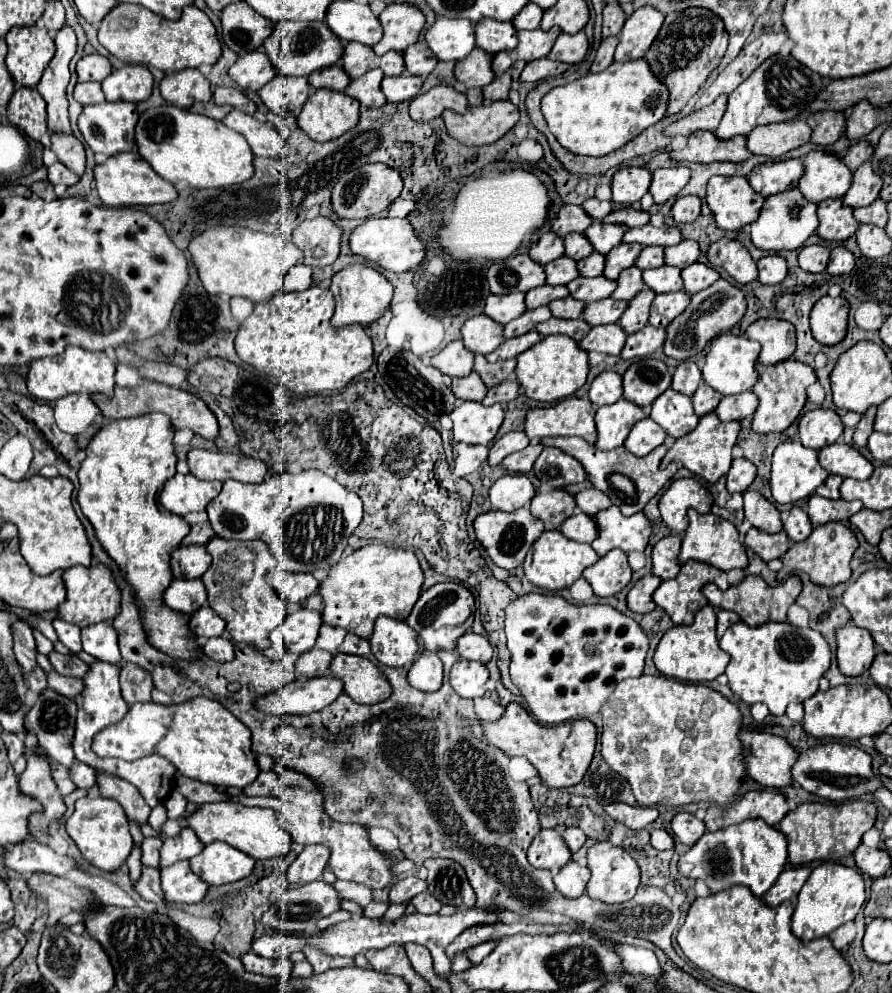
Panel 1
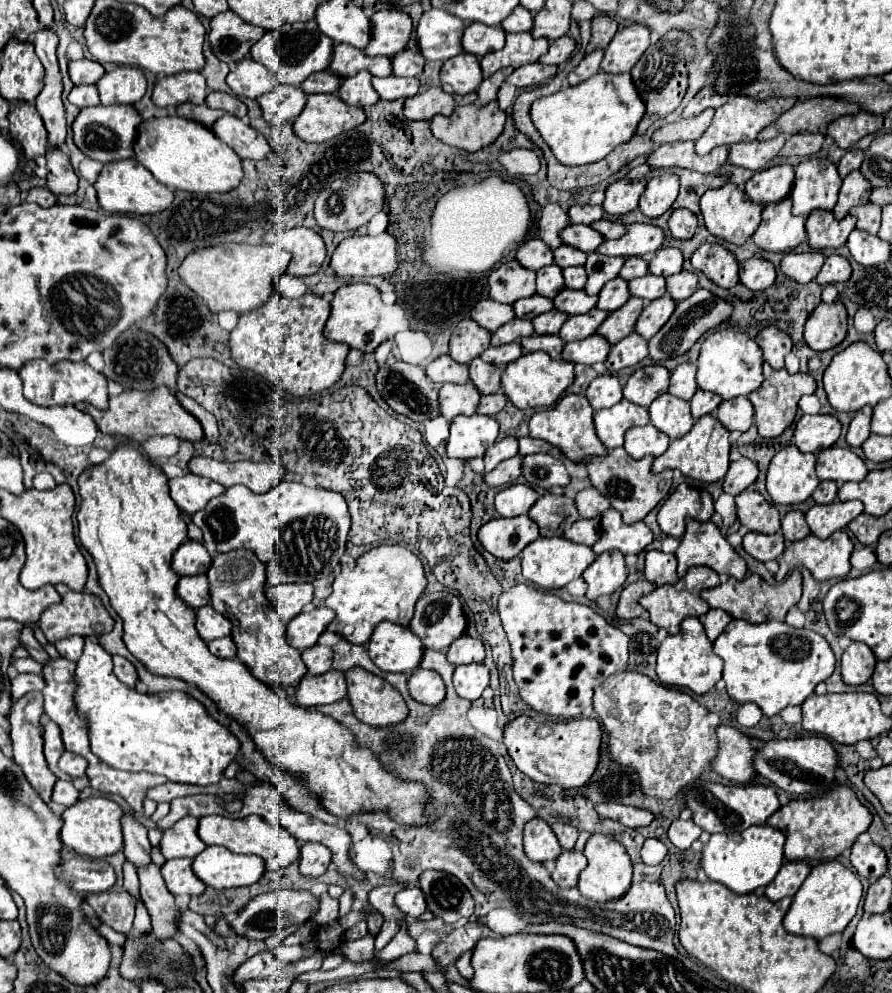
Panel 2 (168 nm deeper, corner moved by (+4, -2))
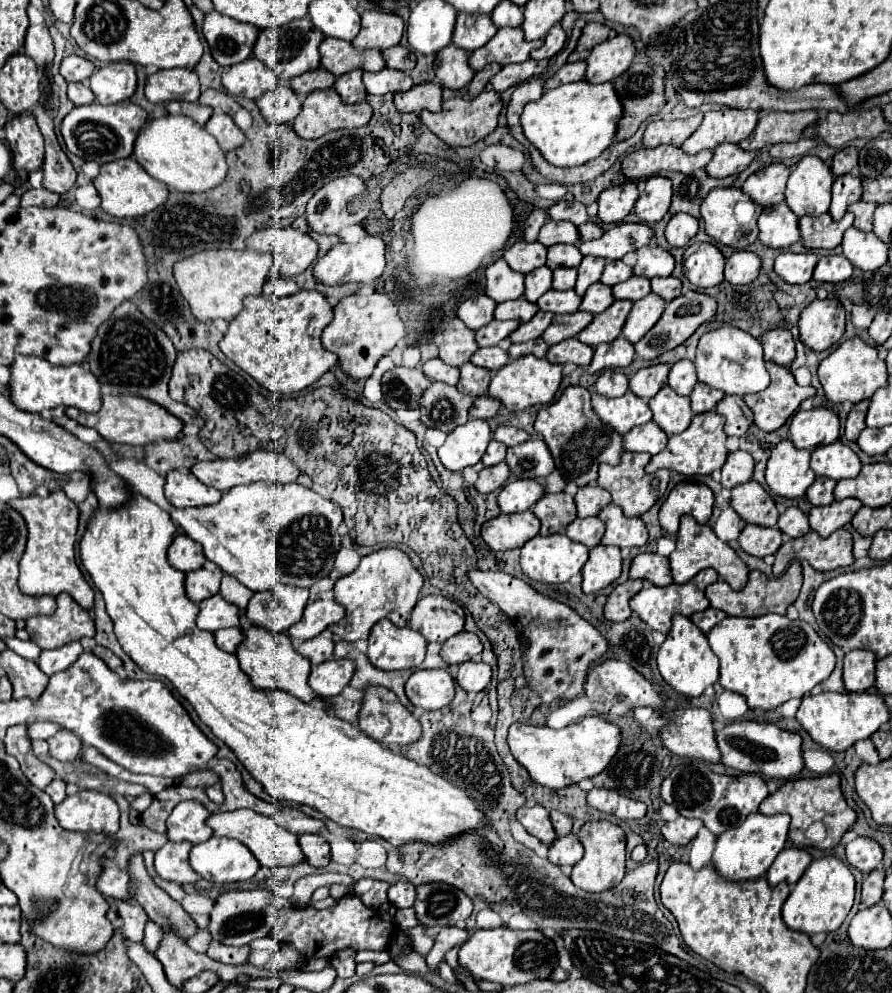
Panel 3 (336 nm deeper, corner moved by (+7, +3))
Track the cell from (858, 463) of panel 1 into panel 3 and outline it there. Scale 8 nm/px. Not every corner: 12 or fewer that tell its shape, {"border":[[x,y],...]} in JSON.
{"border":[[835,441],[811,453],[815,475],[839,481],[857,475],[861,461]]}

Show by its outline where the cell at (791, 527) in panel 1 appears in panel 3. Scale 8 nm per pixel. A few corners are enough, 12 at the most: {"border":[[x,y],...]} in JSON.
{"border":[[799,507],[781,513],[777,527],[791,539],[809,533]]}

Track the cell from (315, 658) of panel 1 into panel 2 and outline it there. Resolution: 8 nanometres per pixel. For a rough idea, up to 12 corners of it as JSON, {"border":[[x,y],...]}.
{"border":[[316,644],[302,652],[308,674],[332,668],[332,648]]}

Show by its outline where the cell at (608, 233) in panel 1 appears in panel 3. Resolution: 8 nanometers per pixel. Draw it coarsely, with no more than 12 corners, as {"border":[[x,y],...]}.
{"border":[[551,221],[541,227],[537,241],[579,243],[577,227],[569,221]]}

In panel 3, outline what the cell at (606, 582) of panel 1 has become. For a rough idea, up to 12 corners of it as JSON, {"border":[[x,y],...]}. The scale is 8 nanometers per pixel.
{"border":[[597,545],[581,569],[583,593],[621,575],[619,547]]}

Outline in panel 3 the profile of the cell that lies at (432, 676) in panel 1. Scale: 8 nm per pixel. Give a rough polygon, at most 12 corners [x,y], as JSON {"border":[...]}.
{"border":[[417,669],[405,683],[413,707],[441,709],[455,681],[445,669]]}

